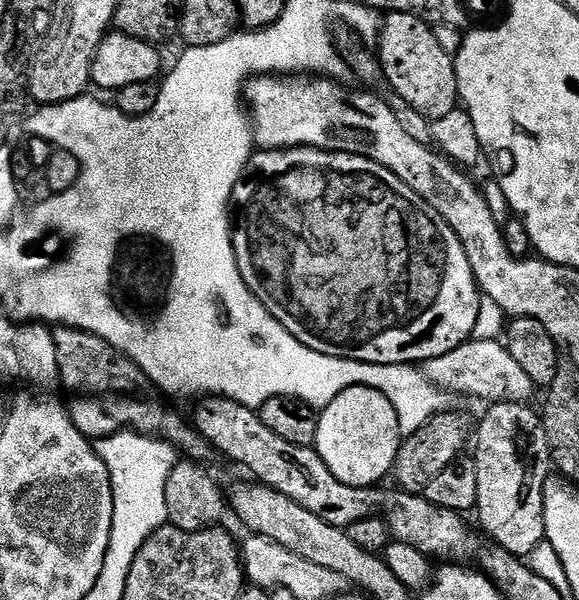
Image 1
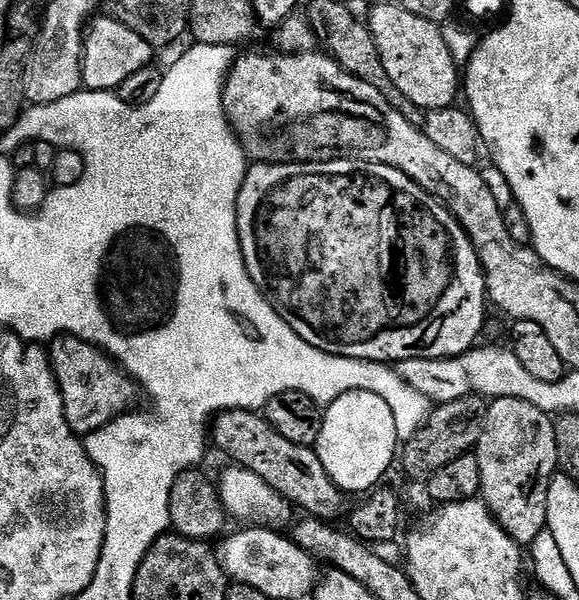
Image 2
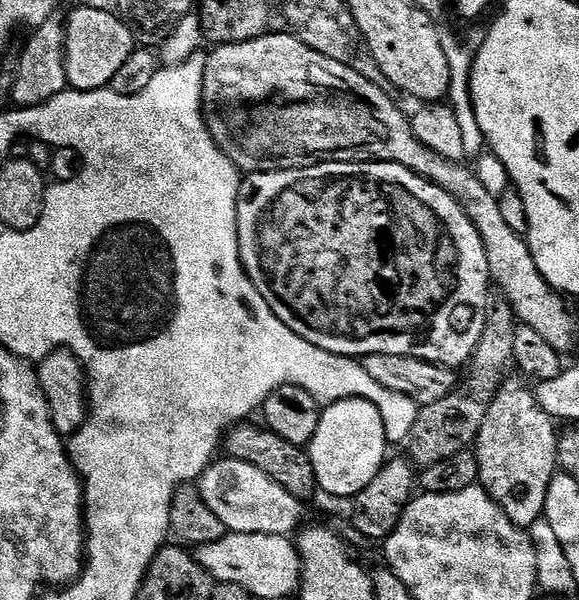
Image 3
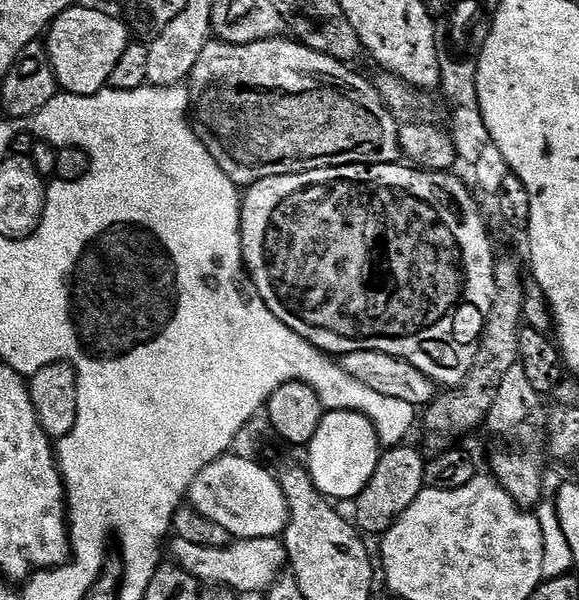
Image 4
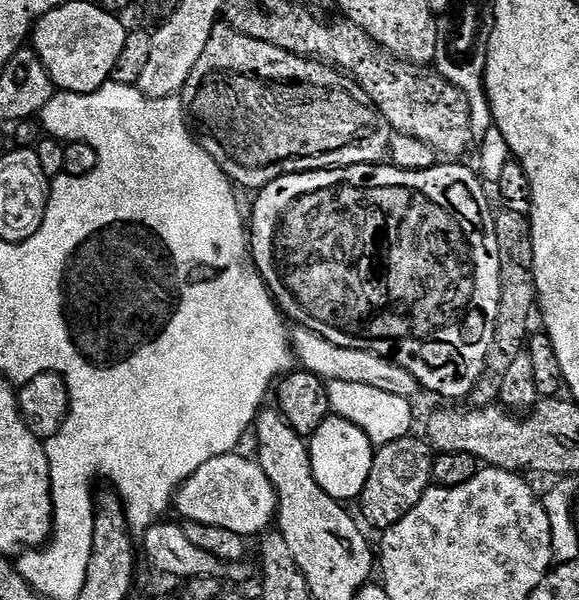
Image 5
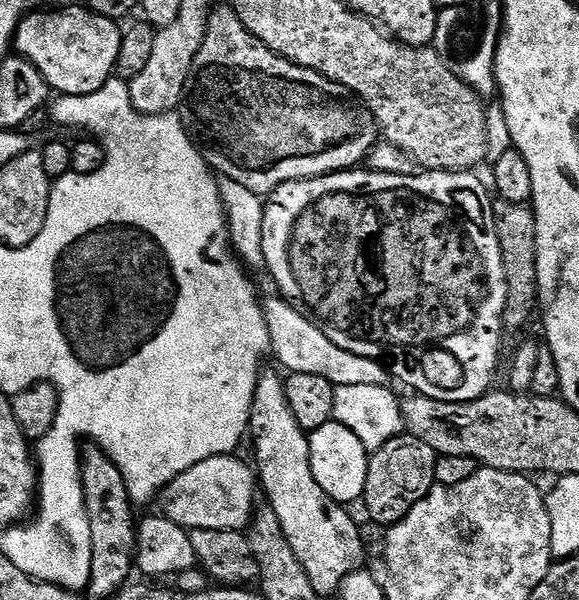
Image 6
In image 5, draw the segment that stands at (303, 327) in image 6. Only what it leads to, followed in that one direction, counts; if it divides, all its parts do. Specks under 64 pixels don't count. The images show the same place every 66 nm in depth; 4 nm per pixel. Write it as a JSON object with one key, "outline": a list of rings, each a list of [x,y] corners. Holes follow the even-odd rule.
{"outline":[[[293,327],[290,332],[292,350],[299,367],[306,372],[313,372],[325,382],[338,380],[340,382],[358,382],[358,386],[374,386],[374,390],[386,390],[386,394],[398,394],[409,398],[415,397],[421,387],[410,374],[410,370],[402,370],[386,356],[379,356],[370,350],[350,350],[346,346],[334,346],[334,342],[326,342],[316,332],[309,328]]]}

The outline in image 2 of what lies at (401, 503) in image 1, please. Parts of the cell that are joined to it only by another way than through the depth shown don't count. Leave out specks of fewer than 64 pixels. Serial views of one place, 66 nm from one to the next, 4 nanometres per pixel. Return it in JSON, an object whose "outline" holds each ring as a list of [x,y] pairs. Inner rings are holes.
{"outline":[[[229,408],[228,411],[219,413],[211,421],[210,440],[215,447],[217,444],[232,459],[229,461],[233,465],[258,474],[258,478],[262,478],[262,482],[266,482],[274,490],[278,490],[278,494],[285,496],[299,511],[301,508],[304,511],[301,513],[318,520],[332,522],[335,521],[335,516],[343,510],[344,500],[346,500],[345,493],[341,492],[340,487],[332,481],[330,474],[326,474],[326,466],[322,466],[315,450],[306,446],[298,446],[294,442],[289,442],[287,438],[282,438],[282,434],[278,434],[278,430],[274,430],[274,426],[270,426],[270,422],[264,419],[259,411],[247,408]]]}

